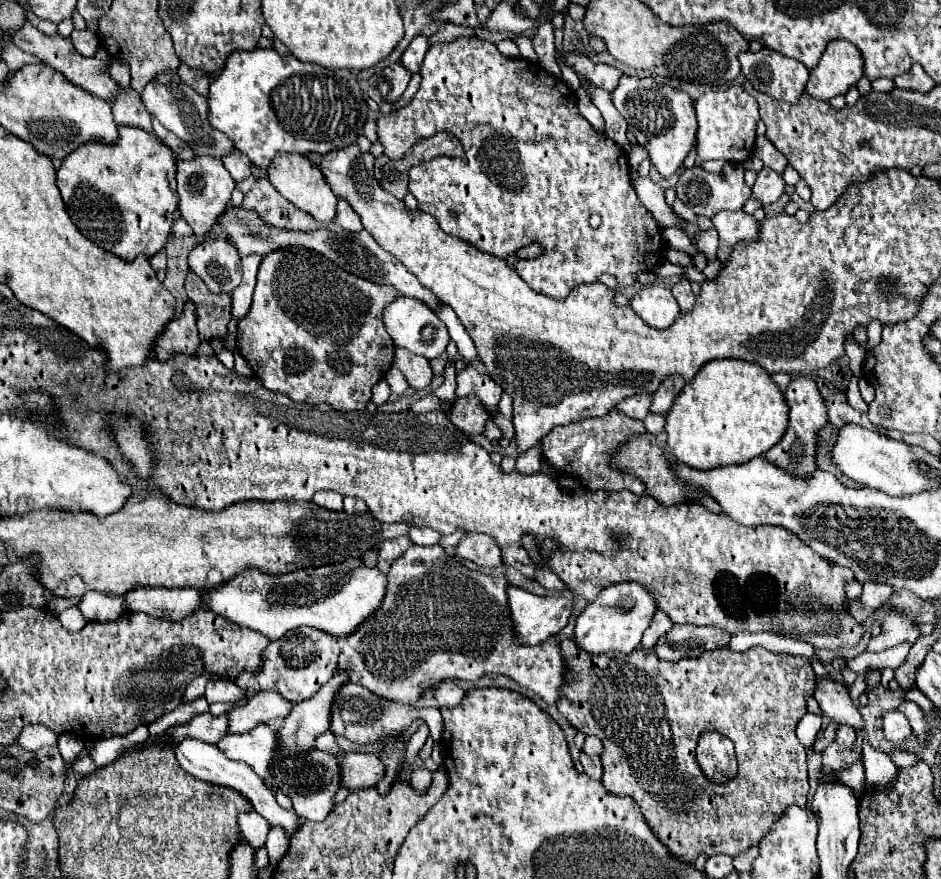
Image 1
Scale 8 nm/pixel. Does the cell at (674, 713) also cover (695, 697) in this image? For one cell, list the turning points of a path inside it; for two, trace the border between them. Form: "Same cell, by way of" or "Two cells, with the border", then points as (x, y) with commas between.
Same cell, by way of (673, 715), (685, 714)

